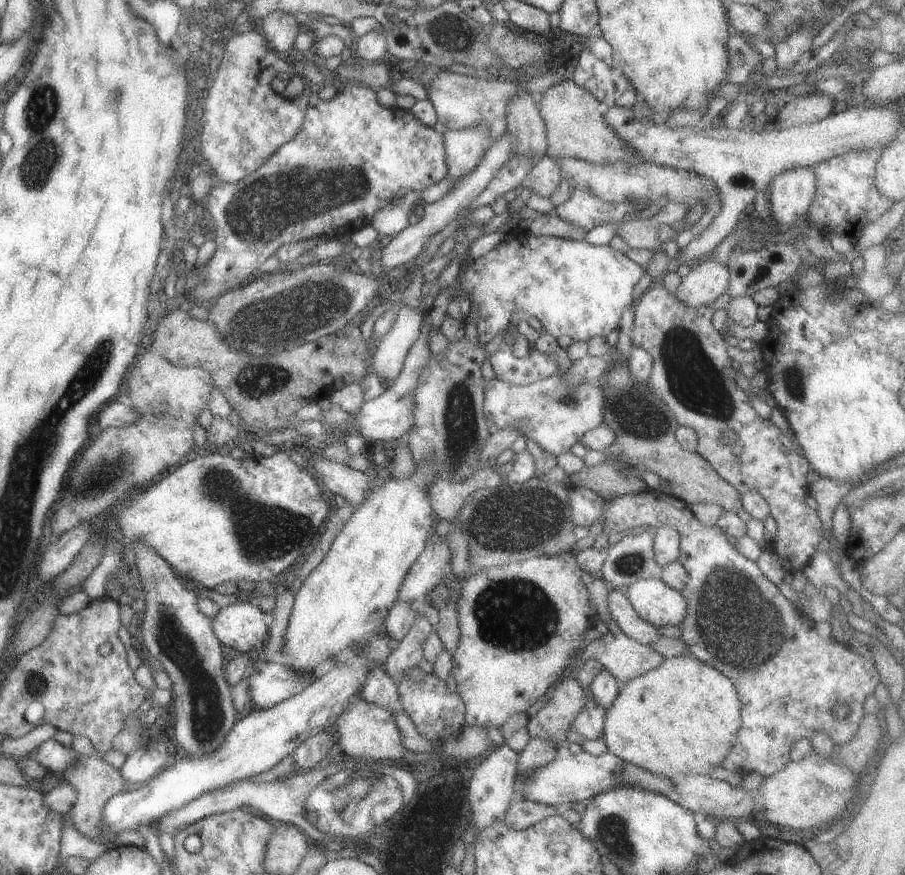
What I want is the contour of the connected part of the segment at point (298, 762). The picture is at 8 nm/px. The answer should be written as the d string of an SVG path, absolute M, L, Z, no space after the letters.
M332 729L310 736L307 741L297 745L290 752L293 760L295 760L295 768L302 770L316 766L321 758L327 756L333 744L335 744L335 738Z

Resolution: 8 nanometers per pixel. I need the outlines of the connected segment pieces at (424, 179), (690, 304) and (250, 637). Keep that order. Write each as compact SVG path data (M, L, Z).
M345 82L337 92L326 101L322 101L315 93L309 95L307 106L301 121L299 131L295 132L293 138L283 143L275 152L272 152L253 172L240 178L238 182L222 183L216 181L214 187L204 196L205 208L209 214L208 228L212 231L212 240L215 242L214 253L199 268L193 265L193 268L188 272L192 274L196 272L197 282L189 290L184 290L185 301L195 301L196 303L207 302L211 298L217 298L221 293L239 286L251 278L251 274L267 260L268 256L274 254L276 248L281 245L297 242L303 239L341 239L344 236L349 236L355 230L359 230L362 226L370 224L372 216L376 210L388 205L393 199L398 199L407 191L421 192L427 186L431 186L439 182L446 175L446 162L444 155L443 139L433 127L422 125L410 113L409 109L402 109L397 106L391 108L383 108L376 101L376 91L366 87L361 83Z
M706 256L681 277L674 295L681 304L690 309L711 306L712 302L726 290L727 285L728 268Z
M237 601L221 607L211 619L211 628L220 644L240 653L255 654L268 638L269 618L251 602Z

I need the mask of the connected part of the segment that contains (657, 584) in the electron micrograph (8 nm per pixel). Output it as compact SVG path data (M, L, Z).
M655 577L633 581L622 592L637 616L655 627L678 625L685 618L682 594Z

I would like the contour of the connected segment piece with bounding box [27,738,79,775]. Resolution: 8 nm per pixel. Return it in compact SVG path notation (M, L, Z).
M51 738L38 744L27 753L27 756L36 760L47 770L61 775L62 771L74 766L79 754L71 747L63 746Z

